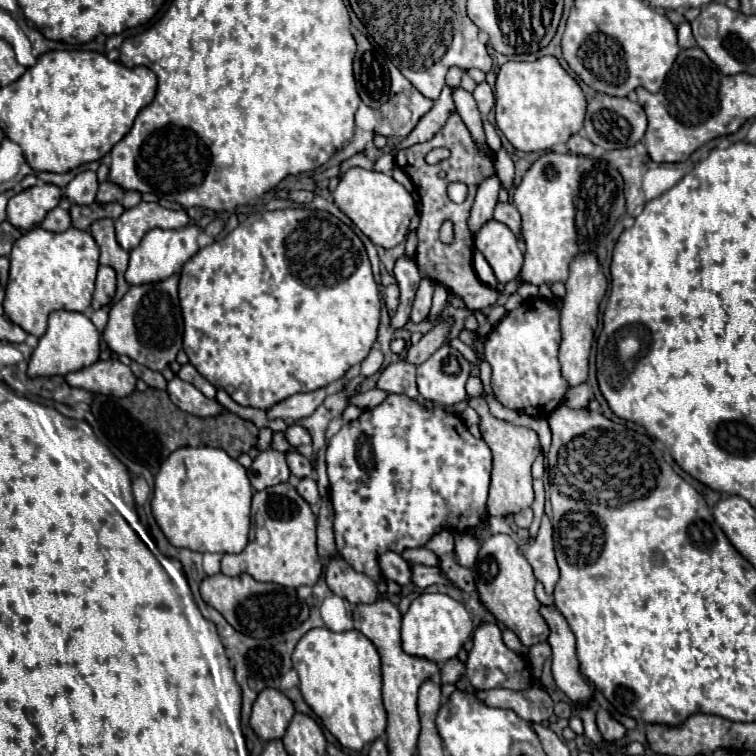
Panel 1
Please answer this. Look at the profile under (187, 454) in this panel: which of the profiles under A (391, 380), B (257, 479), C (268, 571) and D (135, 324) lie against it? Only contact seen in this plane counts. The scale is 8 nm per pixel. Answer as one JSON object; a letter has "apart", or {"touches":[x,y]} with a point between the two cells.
{"A":"apart","B":{"touches":[249,480]},"C":{"touches":[244,547]},"D":"apart"}

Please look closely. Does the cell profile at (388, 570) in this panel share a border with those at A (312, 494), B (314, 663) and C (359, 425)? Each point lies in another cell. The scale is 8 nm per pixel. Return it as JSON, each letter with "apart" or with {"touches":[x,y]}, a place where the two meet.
{"A":"apart","B":"apart","C":{"touches":[382,555]}}

